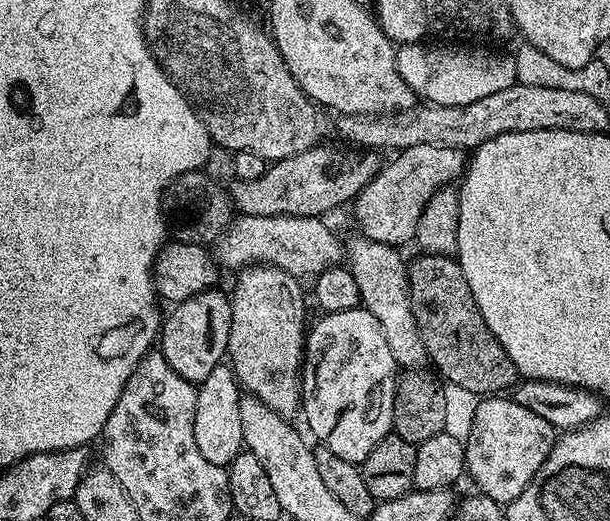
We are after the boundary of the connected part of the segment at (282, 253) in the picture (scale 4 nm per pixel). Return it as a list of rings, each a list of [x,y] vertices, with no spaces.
[[[239,213],[232,218],[230,227],[214,240],[213,254],[220,268],[227,270],[228,267],[231,273],[265,263],[268,267],[285,269],[285,273],[296,277],[314,277],[344,262],[345,243],[335,236],[327,221],[314,215],[253,217]]]

